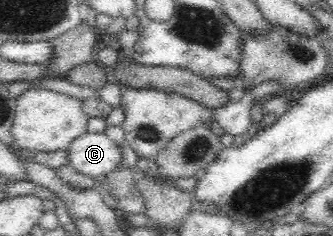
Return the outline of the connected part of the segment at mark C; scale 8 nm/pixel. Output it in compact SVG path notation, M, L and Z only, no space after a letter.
M84 133L65 150L67 166L92 179L106 176L122 162L122 151L104 133Z

